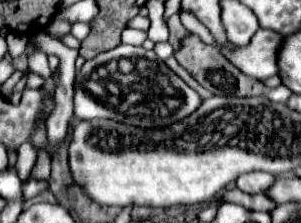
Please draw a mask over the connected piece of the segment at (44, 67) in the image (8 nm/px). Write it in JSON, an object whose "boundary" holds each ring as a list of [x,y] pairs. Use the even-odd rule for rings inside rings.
{"boundary":[[[34,53],[34,55],[30,55],[30,69],[32,69],[32,73],[40,75],[42,79],[48,79],[52,75],[52,71],[48,67],[46,53]]]}

